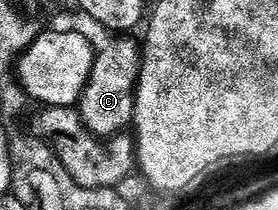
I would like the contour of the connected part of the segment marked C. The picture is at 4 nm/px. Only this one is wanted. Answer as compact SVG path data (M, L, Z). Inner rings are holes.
M113 38L104 48L100 47L95 53L93 70L89 74L89 82L81 94L77 105L79 117L83 119L83 125L90 132L100 138L110 138L126 133L132 127L135 118L135 91L139 85L139 75L143 65L143 53L138 43L134 44L131 38Z

